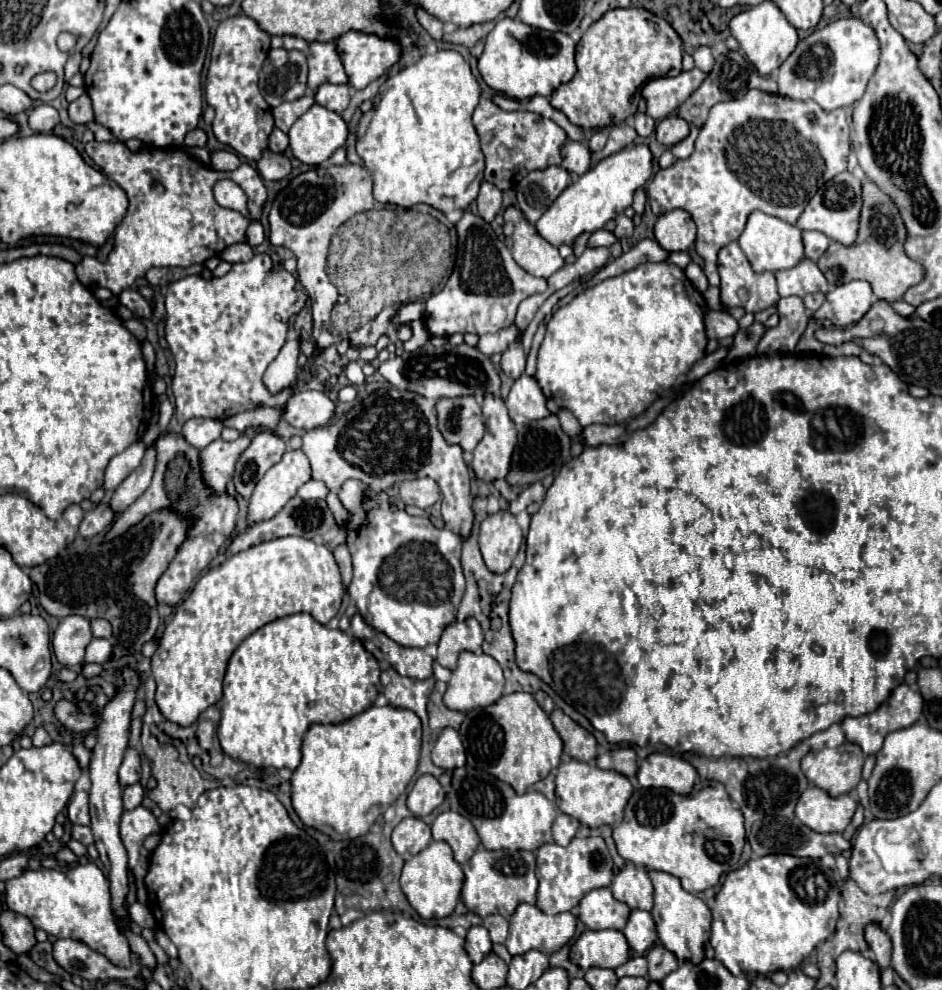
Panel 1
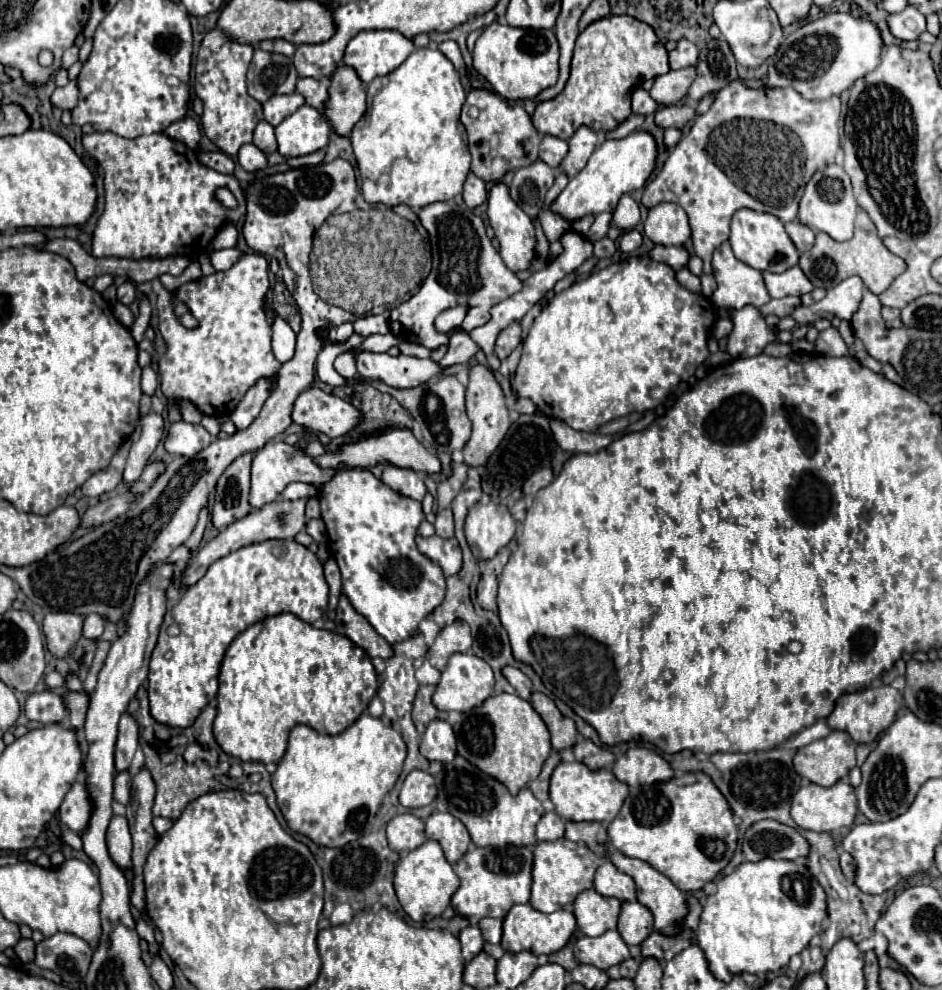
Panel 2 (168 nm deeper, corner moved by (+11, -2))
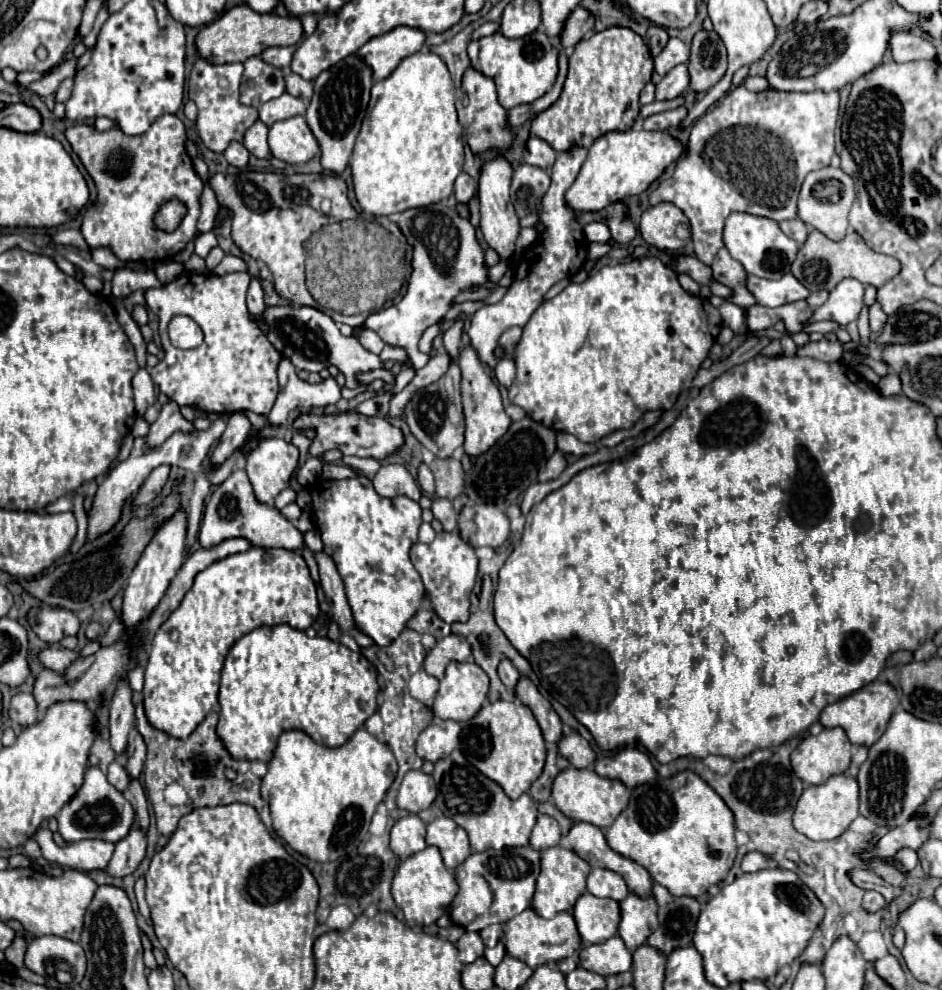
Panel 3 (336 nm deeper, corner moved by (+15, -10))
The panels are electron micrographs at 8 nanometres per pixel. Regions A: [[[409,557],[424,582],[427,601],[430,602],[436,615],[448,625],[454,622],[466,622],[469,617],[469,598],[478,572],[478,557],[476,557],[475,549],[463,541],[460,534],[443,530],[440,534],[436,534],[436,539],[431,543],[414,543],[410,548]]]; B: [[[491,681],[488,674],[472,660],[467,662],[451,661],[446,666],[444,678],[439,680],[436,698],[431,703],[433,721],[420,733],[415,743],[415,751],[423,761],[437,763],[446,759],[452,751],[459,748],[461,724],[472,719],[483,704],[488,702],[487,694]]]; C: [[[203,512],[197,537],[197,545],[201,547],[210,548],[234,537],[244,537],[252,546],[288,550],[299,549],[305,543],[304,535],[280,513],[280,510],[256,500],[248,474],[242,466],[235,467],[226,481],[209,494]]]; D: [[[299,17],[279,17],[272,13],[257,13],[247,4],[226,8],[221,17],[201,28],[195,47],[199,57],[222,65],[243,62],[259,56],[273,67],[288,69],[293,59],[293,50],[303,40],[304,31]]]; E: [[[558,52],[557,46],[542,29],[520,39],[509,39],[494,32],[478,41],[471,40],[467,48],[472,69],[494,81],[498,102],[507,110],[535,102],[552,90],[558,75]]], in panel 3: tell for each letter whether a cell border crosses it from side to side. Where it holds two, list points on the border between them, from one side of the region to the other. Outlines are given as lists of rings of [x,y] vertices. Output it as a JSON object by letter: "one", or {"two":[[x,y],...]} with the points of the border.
{"A":"one","B":{"two":[[433,718],[455,720],[460,724]]},"C":"one","D":{"two":[[293,47],[268,46],[258,55]]},"E":"one"}

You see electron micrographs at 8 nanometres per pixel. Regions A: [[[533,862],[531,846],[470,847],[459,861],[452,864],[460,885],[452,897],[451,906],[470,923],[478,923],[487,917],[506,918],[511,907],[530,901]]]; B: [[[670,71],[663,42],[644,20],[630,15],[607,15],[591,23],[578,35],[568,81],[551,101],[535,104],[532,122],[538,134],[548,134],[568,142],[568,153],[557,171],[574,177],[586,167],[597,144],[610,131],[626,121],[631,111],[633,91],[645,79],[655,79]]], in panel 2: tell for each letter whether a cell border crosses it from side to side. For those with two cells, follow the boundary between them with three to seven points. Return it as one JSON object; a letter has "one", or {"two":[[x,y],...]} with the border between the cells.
{"A":"one","B":{"two":[[600,135],[589,126],[582,125],[567,140]]}}

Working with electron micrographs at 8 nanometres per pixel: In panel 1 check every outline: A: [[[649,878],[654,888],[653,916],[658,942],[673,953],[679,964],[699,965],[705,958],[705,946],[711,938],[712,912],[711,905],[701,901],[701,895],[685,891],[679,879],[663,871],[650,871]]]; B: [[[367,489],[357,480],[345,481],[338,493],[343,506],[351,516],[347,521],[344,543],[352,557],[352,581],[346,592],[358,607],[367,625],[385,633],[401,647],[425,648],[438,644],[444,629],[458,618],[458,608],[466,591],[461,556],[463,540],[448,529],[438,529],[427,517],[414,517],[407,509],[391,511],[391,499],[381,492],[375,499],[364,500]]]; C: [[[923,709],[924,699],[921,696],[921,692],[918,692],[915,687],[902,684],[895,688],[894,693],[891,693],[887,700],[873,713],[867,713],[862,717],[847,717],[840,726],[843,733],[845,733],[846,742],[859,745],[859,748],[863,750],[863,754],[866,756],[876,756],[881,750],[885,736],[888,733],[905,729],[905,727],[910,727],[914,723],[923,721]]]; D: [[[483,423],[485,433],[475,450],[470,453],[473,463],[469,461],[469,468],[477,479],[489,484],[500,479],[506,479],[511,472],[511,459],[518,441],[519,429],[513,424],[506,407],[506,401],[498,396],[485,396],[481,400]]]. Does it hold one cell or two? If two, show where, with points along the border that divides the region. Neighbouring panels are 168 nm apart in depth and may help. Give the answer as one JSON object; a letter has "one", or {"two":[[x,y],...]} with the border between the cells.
{"A":"one","B":"one","C":"one","D":"one"}

